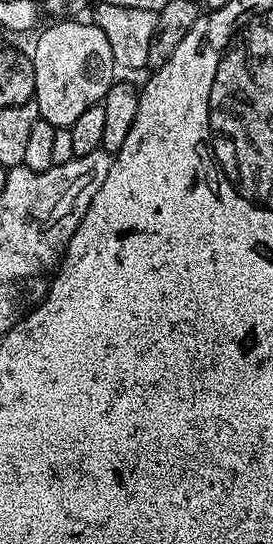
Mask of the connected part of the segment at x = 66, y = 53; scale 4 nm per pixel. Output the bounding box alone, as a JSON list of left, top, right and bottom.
[31,19,115,127]

